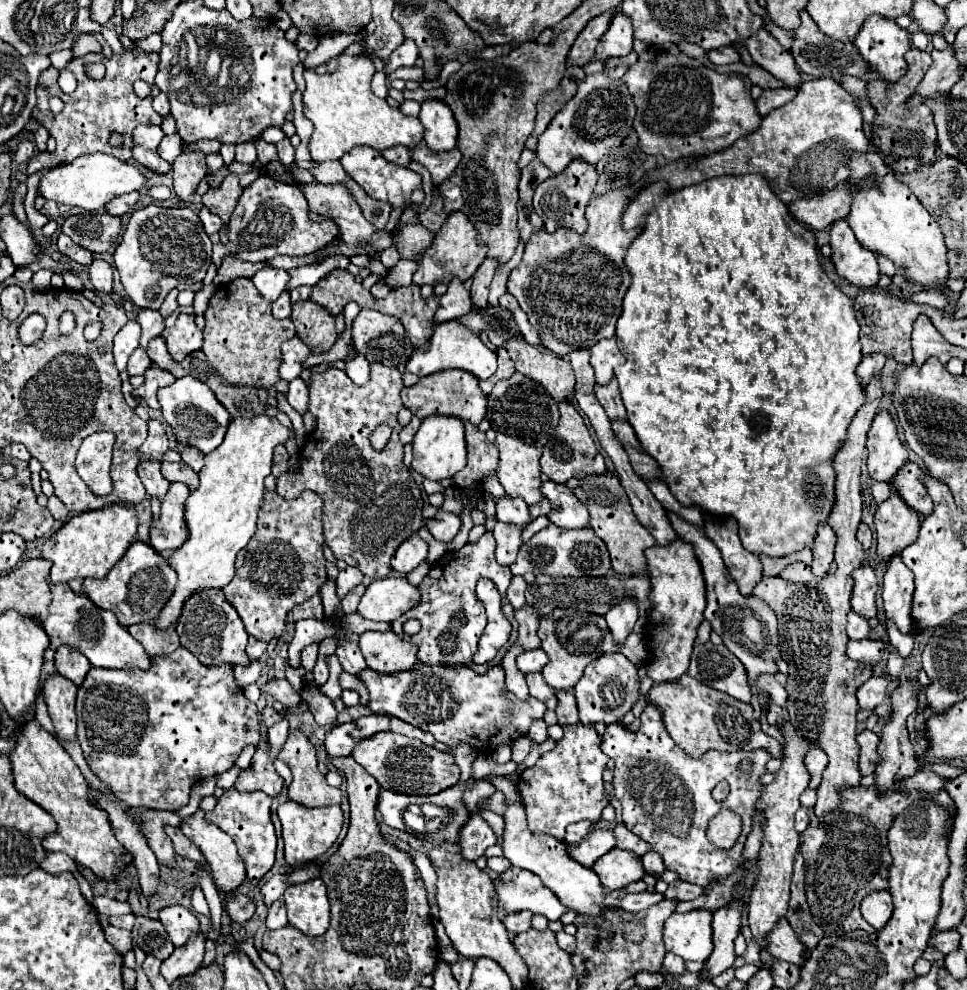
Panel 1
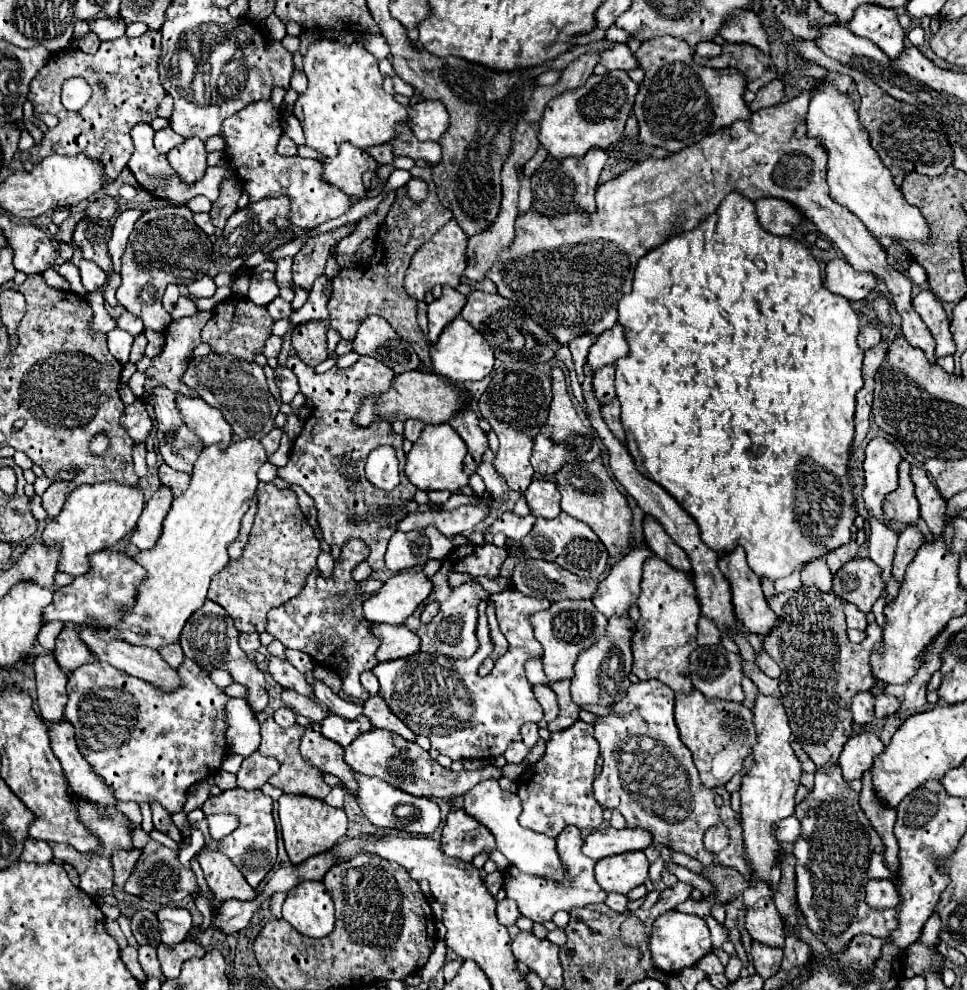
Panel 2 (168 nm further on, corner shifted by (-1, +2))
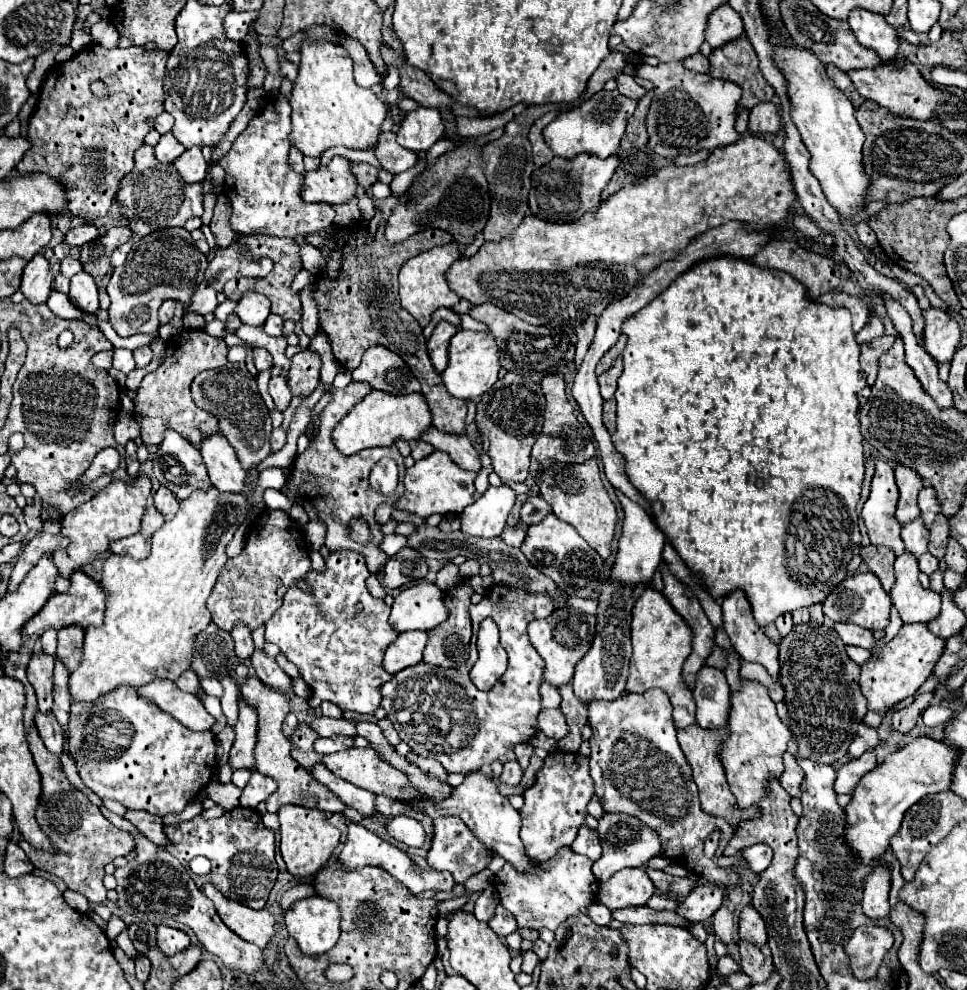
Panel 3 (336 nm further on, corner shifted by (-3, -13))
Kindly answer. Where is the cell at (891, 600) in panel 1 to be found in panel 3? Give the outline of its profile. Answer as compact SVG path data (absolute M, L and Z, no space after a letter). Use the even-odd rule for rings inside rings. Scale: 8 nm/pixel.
M915 519L911 523L905 523L901 527L901 539L905 543L905 547L909 551L913 551L913 555L923 555L927 553L927 543L929 543L929 529L925 527L923 519Z

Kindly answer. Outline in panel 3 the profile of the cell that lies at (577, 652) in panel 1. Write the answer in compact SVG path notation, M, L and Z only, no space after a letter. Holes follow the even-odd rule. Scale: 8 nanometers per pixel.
M559 607L549 617L531 621L529 639L545 661L545 681L553 683L555 687L569 683L573 679L577 659L585 655L585 651L589 649L589 643L593 641L593 633L595 633L595 615L577 611L573 607Z

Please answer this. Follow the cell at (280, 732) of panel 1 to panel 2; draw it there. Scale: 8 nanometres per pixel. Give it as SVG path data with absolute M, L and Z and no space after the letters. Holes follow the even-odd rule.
M279 708L277 712L275 712L275 722L279 724L279 726L293 726L295 724L295 712L291 712L289 708Z

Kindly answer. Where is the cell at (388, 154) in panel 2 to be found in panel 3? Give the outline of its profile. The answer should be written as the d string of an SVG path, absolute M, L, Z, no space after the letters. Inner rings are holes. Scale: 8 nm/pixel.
M353 163L353 175L357 183L365 189L369 189L377 181L377 169L369 163Z

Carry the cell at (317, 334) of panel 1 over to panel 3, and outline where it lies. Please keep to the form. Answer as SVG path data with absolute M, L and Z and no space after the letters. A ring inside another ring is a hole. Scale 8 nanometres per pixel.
M311 349L295 353L287 373L287 385L291 393L297 397L311 395L319 385L319 369L321 369L321 359Z

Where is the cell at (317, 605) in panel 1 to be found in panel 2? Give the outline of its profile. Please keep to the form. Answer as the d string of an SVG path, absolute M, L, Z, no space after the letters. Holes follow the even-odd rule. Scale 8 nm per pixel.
M349 540L341 550L341 562L335 566L335 576L323 580L319 572L307 580L303 594L295 596L287 604L271 610L267 616L267 632L271 632L285 648L297 648L307 652L315 661L325 667L339 672L343 680L343 692L357 700L367 700L369 692L361 686L361 671L372 670L377 665L375 653L379 640L371 636L371 622L365 620L361 604L367 594L359 594L359 584L351 578L351 570L367 558L367 546L361 540Z

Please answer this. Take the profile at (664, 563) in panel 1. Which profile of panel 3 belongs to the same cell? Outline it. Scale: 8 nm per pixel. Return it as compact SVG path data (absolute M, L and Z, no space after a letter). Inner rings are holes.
M645 589L633 607L631 621L631 645L633 655L629 659L629 677L625 691L641 693L651 687L659 687L669 695L673 705L673 723L677 729L689 727L695 723L695 701L693 693L685 691L685 683L681 683L681 663L685 663L685 655L689 653L689 627L681 623L681 615L677 615L669 603L665 603L665 595L655 589Z

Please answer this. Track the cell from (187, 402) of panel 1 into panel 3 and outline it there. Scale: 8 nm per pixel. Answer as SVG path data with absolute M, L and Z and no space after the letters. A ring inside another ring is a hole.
M221 433L203 439L201 455L211 483L221 493L241 493L247 487L249 473L241 469L241 463Z

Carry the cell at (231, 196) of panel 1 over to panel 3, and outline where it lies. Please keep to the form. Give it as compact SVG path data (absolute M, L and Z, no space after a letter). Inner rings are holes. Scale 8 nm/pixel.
M219 195L217 205L215 205L215 215L213 215L211 223L209 223L211 233L215 235L217 247L229 247L229 243L233 243L233 239L237 237L237 233L229 225L229 217L231 217L229 201L225 199L225 195Z

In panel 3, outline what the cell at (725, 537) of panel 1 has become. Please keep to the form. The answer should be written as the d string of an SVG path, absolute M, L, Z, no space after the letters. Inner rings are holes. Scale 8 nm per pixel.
M733 591L721 603L723 607L723 629L731 639L733 649L739 653L743 661L759 663L767 669L767 673L777 679L779 677L779 661L777 661L777 645L767 639L767 635L757 627L749 601L743 591Z

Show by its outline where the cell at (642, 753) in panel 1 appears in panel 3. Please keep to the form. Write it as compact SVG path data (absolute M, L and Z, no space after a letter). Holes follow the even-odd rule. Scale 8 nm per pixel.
M649 689L643 693L621 695L613 701L591 701L587 705L589 727L593 731L589 745L589 771L595 783L595 795L599 797L605 811L625 811L627 815L639 817L645 825L659 831L665 855L665 845L679 847L673 857L695 875L721 885L725 893L739 885L739 875L733 867L719 867L713 859L705 857L705 839L719 829L721 839L715 857L723 855L733 829L725 819L711 817L701 811L697 785L691 779L691 767L683 757L677 743L677 729L671 719L671 703L665 691Z

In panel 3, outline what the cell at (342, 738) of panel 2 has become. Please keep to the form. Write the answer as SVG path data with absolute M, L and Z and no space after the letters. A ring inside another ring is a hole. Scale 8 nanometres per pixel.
M319 737L315 741L315 751L321 753L321 755L329 755L329 753L337 753L337 751L343 751L343 749L349 749L353 745L353 739L349 737Z

